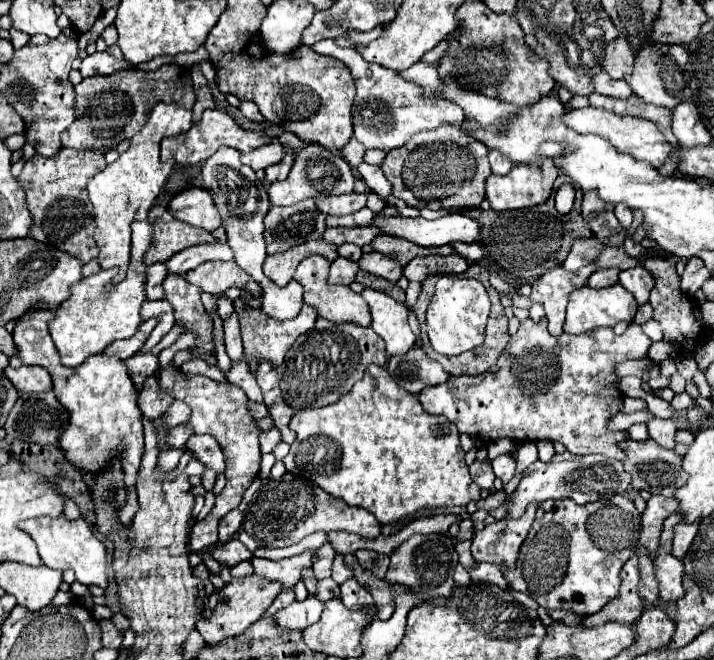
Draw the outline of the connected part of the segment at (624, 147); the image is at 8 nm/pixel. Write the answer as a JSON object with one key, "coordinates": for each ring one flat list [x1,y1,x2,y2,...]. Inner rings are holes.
{"coordinates":[[586,107,586,109,576,109,576,111,574,109,566,111,564,123,568,127,572,127,576,133,582,133,582,135,586,135,586,133,602,135,618,151,626,151,634,159,650,163,656,170,659,170,666,163,666,159,670,155,670,149,672,149,670,143,666,141,664,133,660,133,660,129,656,127,656,123,646,121,646,119,638,119,638,117,618,117,618,115,614,115,610,111,604,111,604,109]]}

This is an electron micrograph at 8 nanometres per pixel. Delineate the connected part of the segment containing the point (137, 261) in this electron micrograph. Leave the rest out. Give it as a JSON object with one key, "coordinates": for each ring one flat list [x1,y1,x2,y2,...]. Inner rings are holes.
{"coordinates":[[148,219,132,223,132,253,130,253,130,267,128,267,124,281,112,283,118,269,104,269,72,285,70,299,58,305,56,317,50,323,50,335,66,367,78,367,88,357,102,353,112,341,132,337,136,329,142,325,140,307,146,301,144,255,152,247,152,233,154,229],[108,285,112,287,108,289]]}

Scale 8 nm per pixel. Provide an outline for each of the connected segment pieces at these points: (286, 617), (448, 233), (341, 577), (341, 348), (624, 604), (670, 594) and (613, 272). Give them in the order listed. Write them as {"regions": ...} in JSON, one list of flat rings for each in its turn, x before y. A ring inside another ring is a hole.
{"regions":[[[308,595,304,601,290,603,282,611,278,611,274,617,276,617,276,623,280,627,302,631,302,629,306,629,308,625,314,625,320,619,322,609,324,609,324,603,318,597]],[[454,213,444,215,436,221,426,221,422,217,374,217,372,225,380,227,386,235,408,239,422,247,440,247,456,241,476,243,480,241,480,227,474,219]],[[338,553,338,555,336,555,336,559,334,559,334,569,332,569,332,579,336,583,341,585,342,583,344,583,344,581,346,581,352,576,353,574,351,570,348,568,348,565,344,563,344,555,340,555,340,553]],[[318,317,316,325,294,341,284,363,278,367,282,397,294,411,306,407,324,407,334,403,342,393,350,391,352,385,364,377,366,365,370,363,386,365,384,341,376,337,372,327,360,327,356,323,332,323]],[[638,555,630,557,624,563,624,569,622,569,620,577,622,577,620,595,616,599,612,599,608,605,604,605,598,613,588,615,584,619,584,625,596,627,596,625,602,625,606,621,636,623,640,619,644,603,642,603,642,597,638,593,638,585,640,585,640,561,638,561]],[[660,547,654,559,654,571,660,587,660,599,676,601,684,595,684,587,682,587,684,565,680,559,672,557,672,553,664,553]],[[616,267,598,269,588,277,586,285,588,287,596,287,596,289,602,289,602,287,608,287,608,285,616,285,618,283,618,273,620,273,620,269,616,269]]]}

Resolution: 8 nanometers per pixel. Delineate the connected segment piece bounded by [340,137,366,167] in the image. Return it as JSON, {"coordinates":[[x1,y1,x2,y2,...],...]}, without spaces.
{"coordinates":[[352,137,350,143,340,151,340,155,342,155,342,157,344,157,352,167,356,167,358,163,362,163,364,151,366,151,366,147,364,147,356,137]]}

